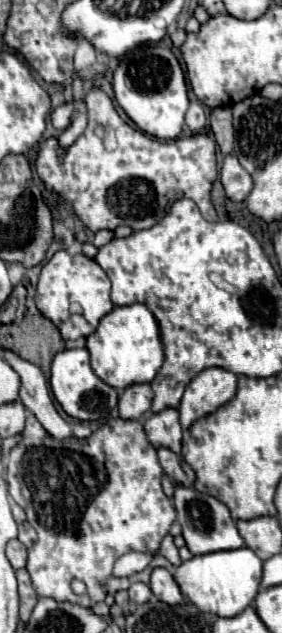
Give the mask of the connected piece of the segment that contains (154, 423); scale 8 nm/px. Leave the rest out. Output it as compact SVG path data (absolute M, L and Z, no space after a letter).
M164 409L160 413L150 415L150 419L146 421L146 435L150 439L150 443L154 445L154 441L162 447L168 447L174 453L180 453L182 447L182 429L180 429L180 421L178 421L178 411L176 409Z

